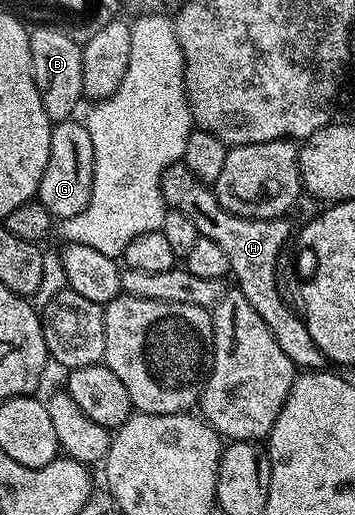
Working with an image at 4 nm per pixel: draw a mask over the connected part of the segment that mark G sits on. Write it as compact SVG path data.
M79 119L62 120L52 125L50 158L40 179L36 196L57 221L63 222L82 214L90 202L94 182L94 142L90 142L87 123Z

